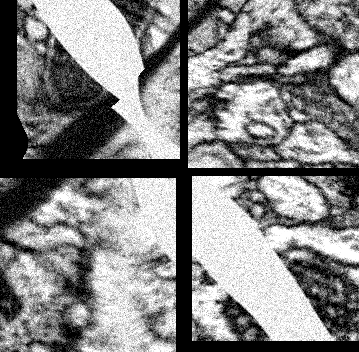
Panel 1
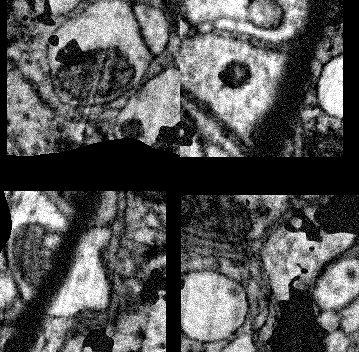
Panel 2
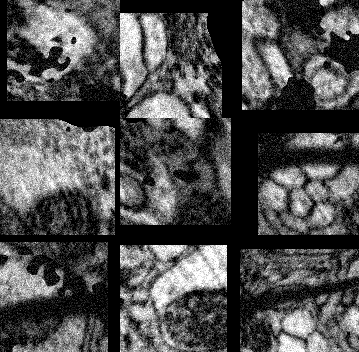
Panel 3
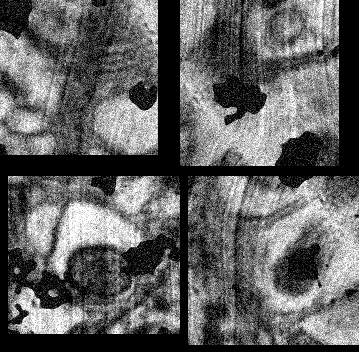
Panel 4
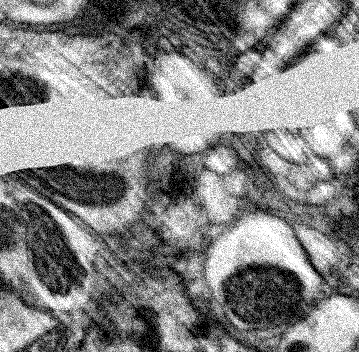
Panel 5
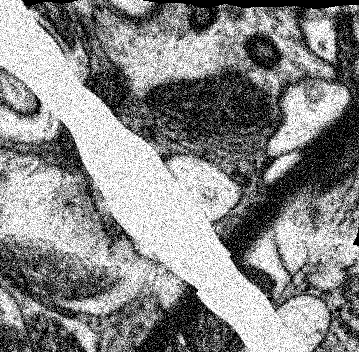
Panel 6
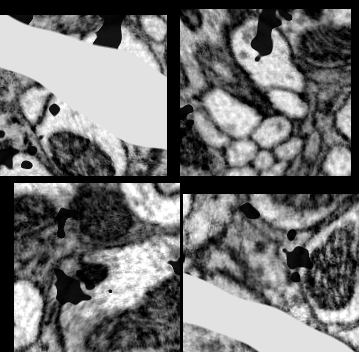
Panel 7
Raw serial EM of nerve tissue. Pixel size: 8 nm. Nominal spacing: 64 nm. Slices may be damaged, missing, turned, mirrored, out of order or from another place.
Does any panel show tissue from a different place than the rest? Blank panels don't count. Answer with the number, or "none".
1

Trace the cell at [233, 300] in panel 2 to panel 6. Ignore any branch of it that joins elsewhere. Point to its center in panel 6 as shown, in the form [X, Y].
[208, 191]

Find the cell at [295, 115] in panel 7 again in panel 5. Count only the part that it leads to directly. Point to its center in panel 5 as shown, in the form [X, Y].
[246, 64]

